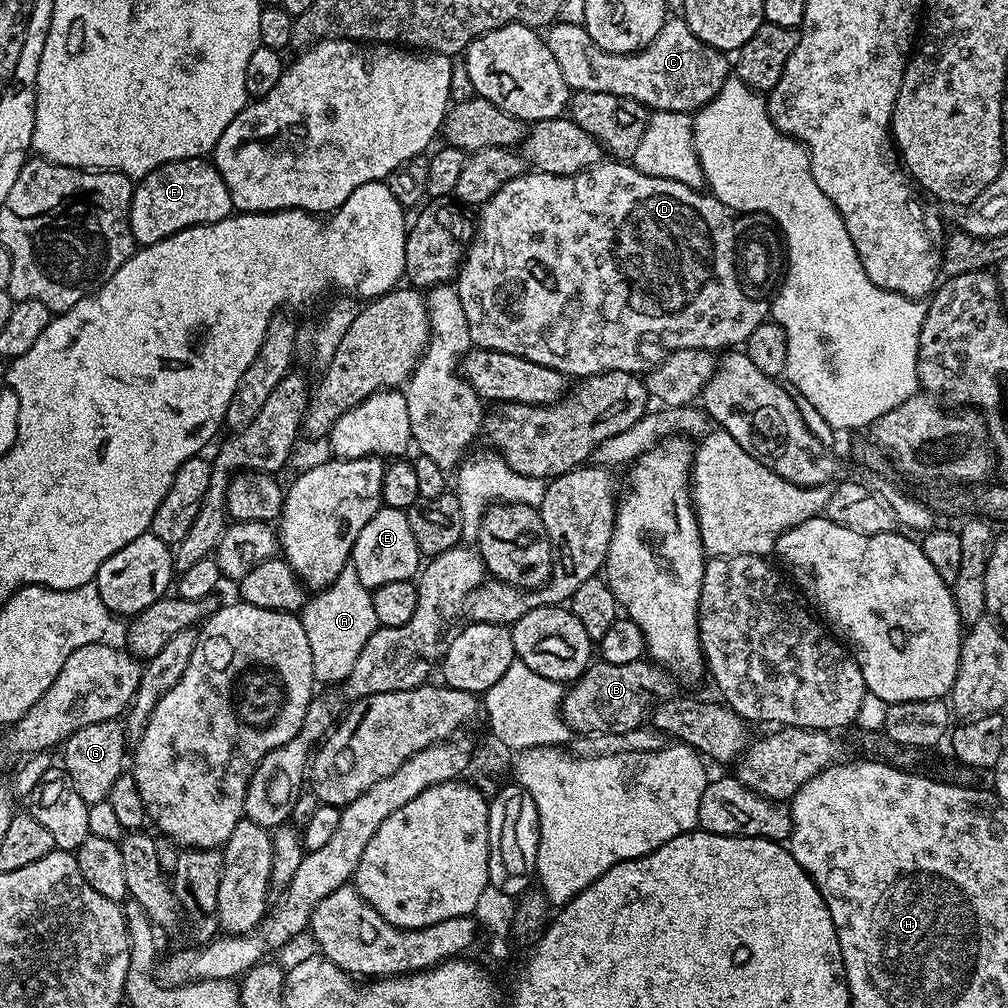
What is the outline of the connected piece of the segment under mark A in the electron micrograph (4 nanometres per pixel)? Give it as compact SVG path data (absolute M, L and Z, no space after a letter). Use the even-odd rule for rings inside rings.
M348 563L330 587L315 593L301 609L300 617L310 643L312 673L315 677L343 678L353 669L358 654L379 624L375 617L371 589L362 585L358 572Z

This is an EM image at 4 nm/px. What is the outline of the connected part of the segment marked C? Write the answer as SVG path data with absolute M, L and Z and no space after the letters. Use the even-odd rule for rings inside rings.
M669 15L665 19L662 30L647 46L639 52L614 54L610 50L602 50L590 38L583 24L565 24L556 22L547 29L546 39L550 54L554 54L554 62L562 70L562 78L566 78L572 92L601 92L602 94L618 94L622 98L634 98L649 110L658 112L695 113L708 104L722 90L724 81L730 76L730 60L725 53L716 48L706 46L698 38L694 38L694 30L686 26L683 15Z

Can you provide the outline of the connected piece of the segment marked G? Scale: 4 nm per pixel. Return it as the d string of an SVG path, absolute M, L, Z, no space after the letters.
M119 719L82 726L82 730L74 730L74 734L70 734L70 738L64 741L62 771L70 778L74 790L78 790L82 802L96 806L107 801L110 786L114 786L114 782L125 771L124 747L129 747L129 744L126 729Z

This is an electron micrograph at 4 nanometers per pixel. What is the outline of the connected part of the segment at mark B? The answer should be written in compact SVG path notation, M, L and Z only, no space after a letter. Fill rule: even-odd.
M597 659L577 680L571 681L560 704L560 714L576 734L634 730L649 719L657 704L677 695L676 680L667 668L647 659L626 662L623 666Z

